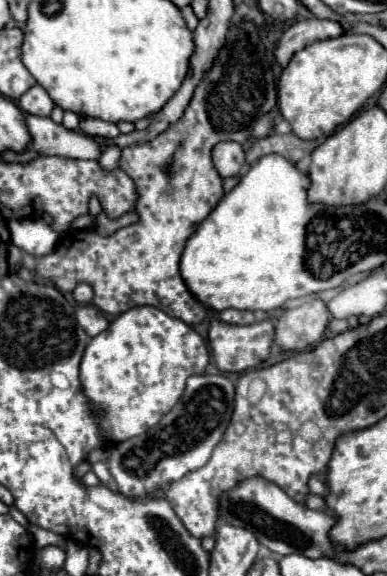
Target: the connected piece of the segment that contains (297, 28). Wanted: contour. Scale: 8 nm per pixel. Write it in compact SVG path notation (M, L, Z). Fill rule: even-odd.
M300 20L294 22L288 30L282 32L282 38L278 40L278 46L274 50L274 60L280 68L286 68L294 52L302 50L304 46L316 42L316 40L326 40L344 34L344 28L338 22L332 20Z

